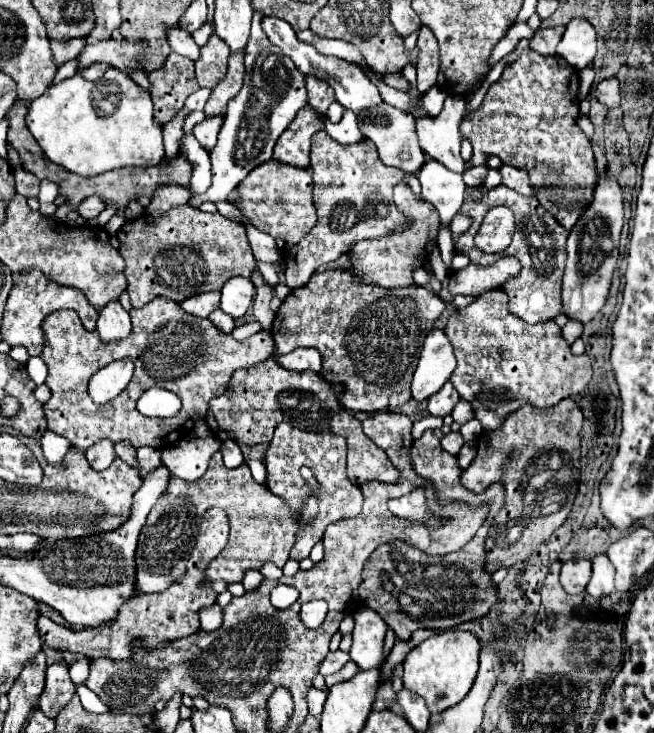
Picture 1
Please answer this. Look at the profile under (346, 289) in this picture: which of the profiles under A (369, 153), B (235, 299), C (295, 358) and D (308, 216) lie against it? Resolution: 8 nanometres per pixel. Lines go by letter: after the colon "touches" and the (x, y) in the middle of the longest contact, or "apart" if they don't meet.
A: touches (307, 280)
B: apart
C: touches (305, 347)
D: apart

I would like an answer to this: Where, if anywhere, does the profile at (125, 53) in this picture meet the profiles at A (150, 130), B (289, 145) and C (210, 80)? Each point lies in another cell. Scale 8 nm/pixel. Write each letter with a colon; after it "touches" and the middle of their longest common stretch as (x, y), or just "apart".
A: touches (120, 69)
B: apart
C: apart

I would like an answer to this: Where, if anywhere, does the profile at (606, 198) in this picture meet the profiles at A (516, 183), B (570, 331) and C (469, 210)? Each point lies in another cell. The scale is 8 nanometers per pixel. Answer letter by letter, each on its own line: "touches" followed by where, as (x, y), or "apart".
A: apart
B: touches (577, 319)
C: touches (563, 272)

